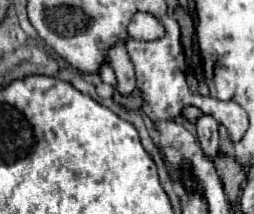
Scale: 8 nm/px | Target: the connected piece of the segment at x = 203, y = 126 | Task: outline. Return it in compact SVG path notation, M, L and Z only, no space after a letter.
M201 115L195 121L197 127L197 139L205 151L207 157L215 157L219 153L219 135L217 135L217 121L211 115Z

